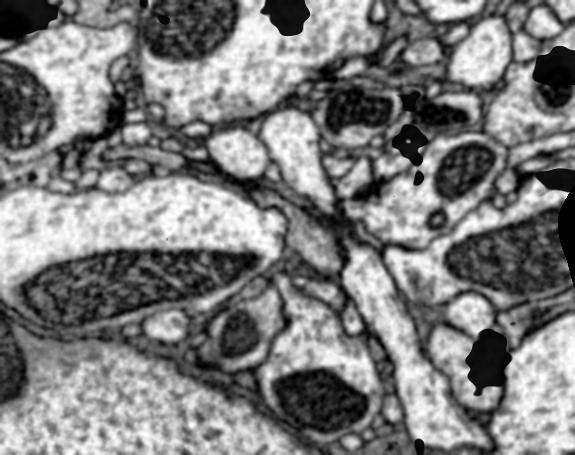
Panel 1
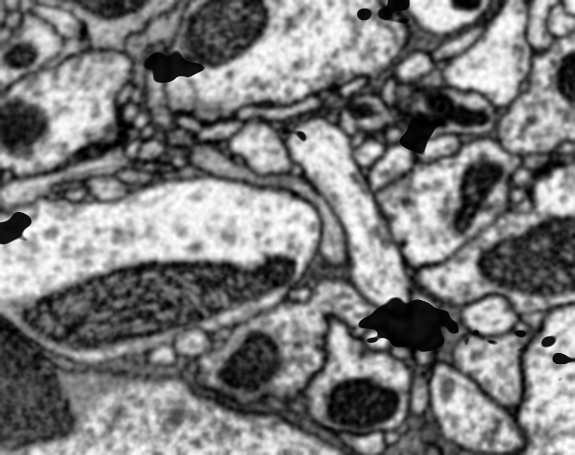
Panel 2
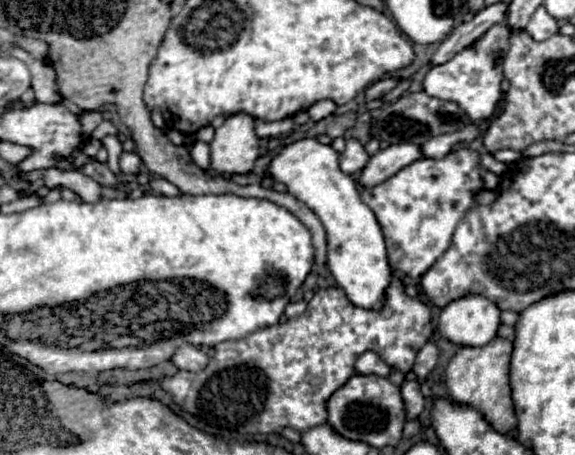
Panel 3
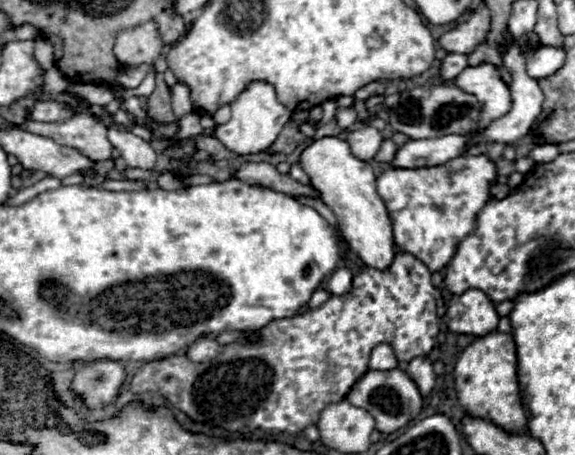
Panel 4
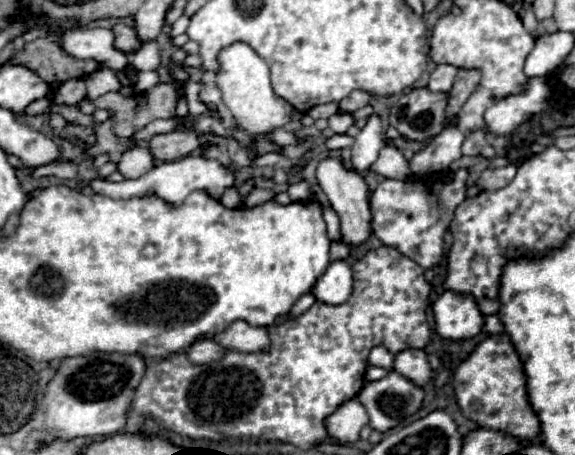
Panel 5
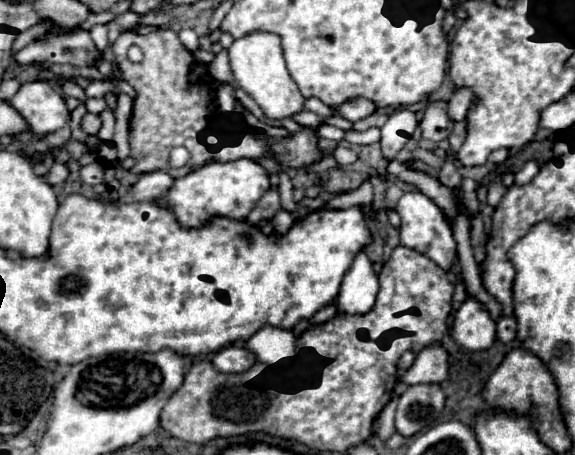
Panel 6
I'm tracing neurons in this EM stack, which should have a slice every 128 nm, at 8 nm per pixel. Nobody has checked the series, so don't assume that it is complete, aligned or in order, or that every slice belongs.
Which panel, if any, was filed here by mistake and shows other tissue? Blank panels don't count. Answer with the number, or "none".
none

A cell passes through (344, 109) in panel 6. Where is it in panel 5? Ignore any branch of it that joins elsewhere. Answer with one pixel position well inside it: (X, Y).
(356, 100)

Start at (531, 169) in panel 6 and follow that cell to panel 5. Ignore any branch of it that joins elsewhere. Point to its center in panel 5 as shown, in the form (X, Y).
(492, 180)

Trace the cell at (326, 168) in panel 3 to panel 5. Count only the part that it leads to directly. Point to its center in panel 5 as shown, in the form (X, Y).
(347, 191)

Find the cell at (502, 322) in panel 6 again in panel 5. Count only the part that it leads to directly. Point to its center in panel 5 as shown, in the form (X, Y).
(492, 326)

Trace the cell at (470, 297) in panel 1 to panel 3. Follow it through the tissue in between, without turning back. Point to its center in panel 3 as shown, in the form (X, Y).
(474, 321)

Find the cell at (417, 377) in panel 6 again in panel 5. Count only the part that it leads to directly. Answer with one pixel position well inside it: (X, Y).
(413, 363)

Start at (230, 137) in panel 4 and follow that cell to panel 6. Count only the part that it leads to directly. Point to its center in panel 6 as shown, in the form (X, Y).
(258, 63)

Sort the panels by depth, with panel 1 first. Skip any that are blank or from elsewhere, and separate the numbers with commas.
1, 2, 3, 4, 5, 6

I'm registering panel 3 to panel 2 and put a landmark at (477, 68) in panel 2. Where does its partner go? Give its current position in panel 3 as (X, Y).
(459, 74)

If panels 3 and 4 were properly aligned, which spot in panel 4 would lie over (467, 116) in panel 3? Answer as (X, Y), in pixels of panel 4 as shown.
(494, 113)

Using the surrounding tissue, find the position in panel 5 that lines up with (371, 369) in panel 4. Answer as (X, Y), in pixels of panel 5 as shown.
(365, 368)

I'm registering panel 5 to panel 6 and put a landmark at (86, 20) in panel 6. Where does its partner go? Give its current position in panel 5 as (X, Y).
(61, 14)

